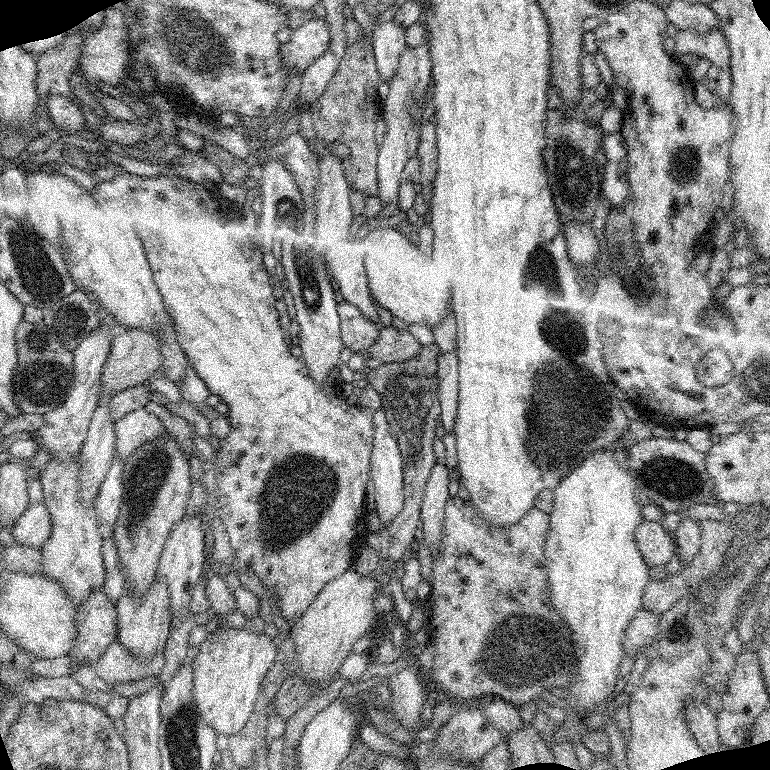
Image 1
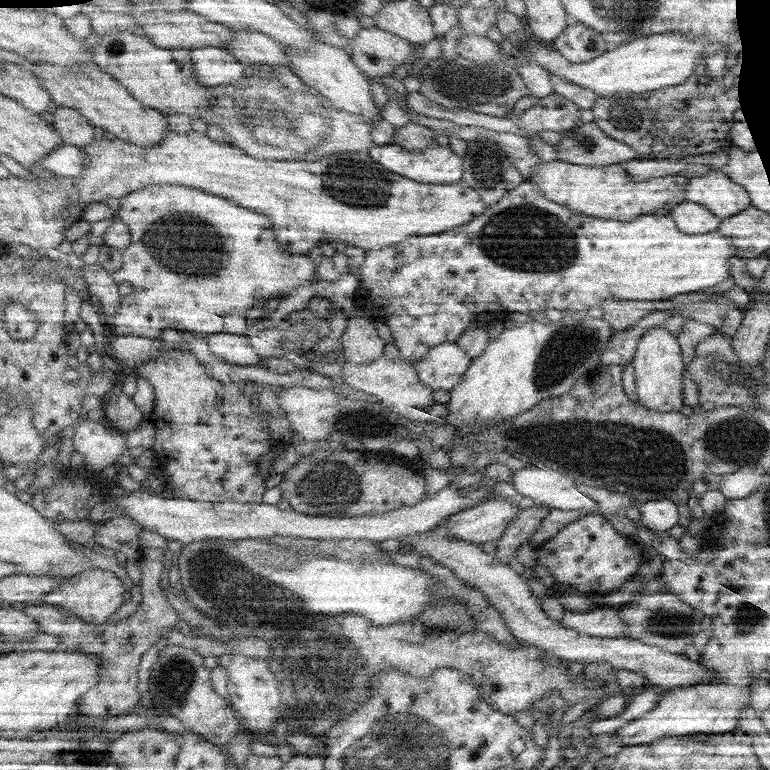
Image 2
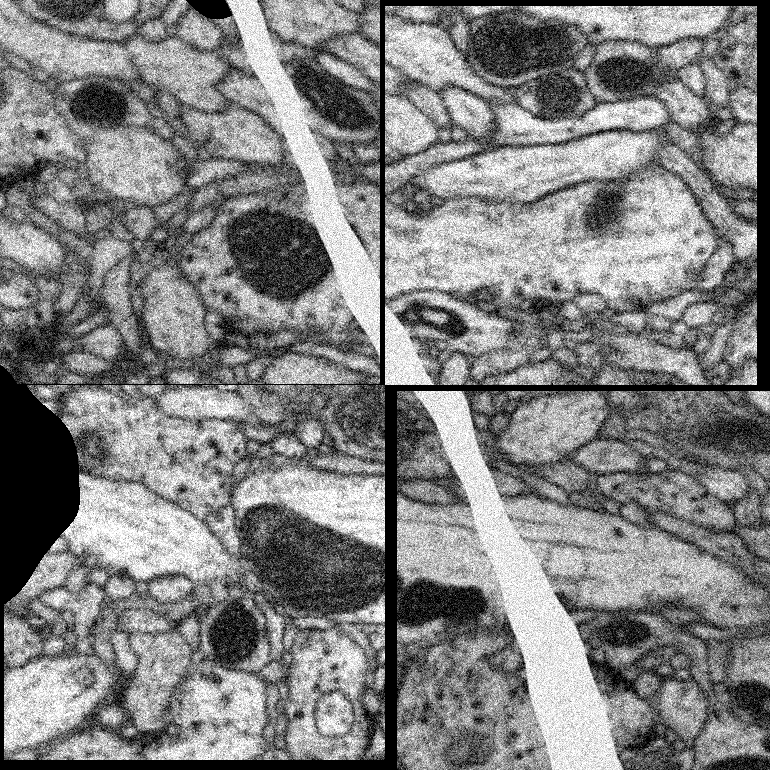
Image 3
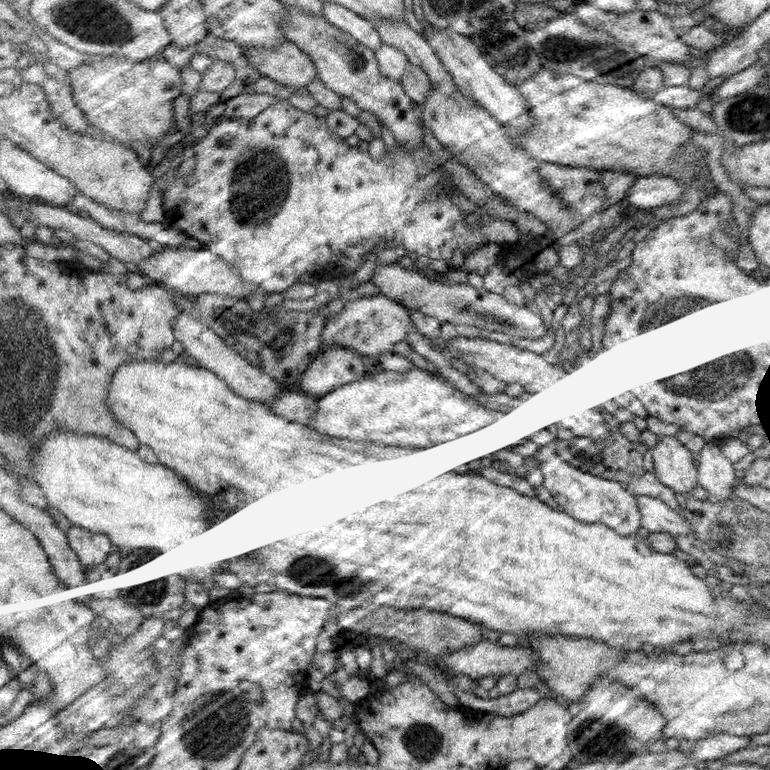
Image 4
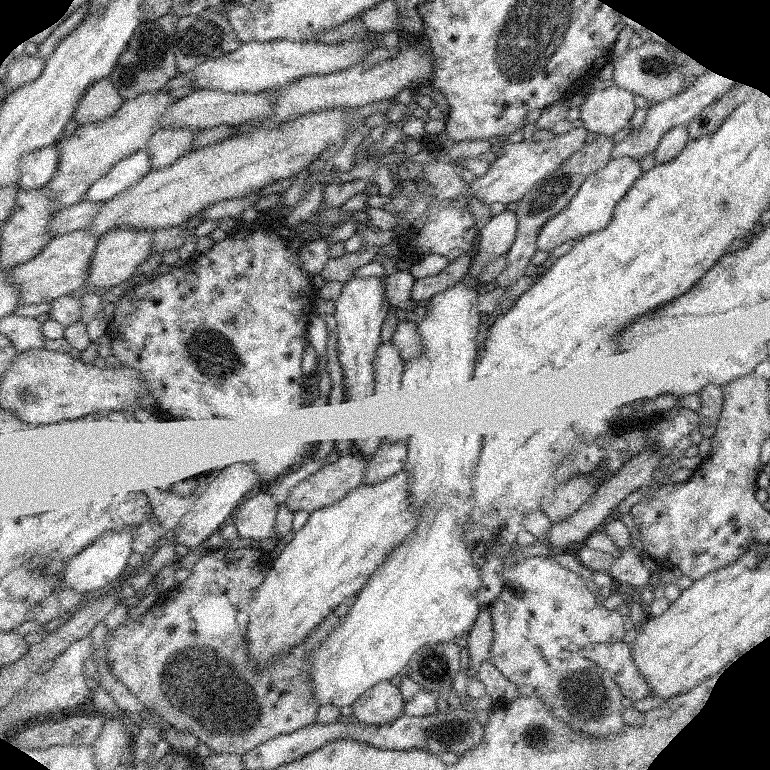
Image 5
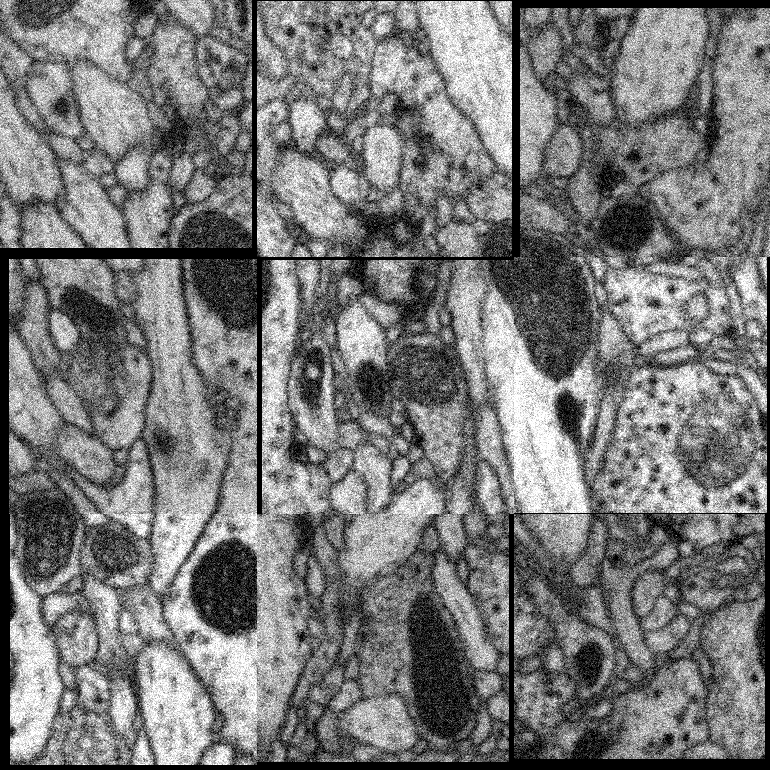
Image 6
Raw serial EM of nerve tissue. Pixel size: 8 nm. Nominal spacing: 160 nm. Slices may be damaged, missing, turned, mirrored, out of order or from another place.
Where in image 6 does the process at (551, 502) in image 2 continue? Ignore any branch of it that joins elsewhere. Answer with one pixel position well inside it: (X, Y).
(479, 652)

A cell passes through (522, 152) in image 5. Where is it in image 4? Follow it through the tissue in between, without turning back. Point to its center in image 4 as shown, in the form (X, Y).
(530, 370)

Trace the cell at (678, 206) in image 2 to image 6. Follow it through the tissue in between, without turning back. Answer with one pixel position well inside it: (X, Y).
(219, 759)

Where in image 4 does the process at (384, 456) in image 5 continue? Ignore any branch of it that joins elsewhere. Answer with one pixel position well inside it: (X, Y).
(295, 406)

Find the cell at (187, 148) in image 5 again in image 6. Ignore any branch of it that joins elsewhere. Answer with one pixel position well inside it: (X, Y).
(114, 385)

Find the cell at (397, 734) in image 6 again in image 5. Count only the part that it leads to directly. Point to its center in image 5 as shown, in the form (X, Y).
(609, 111)

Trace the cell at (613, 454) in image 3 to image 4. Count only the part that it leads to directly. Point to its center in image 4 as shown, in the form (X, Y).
(586, 497)

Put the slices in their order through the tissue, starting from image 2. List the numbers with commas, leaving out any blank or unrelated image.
2, 6, 3, 1, 4, 5

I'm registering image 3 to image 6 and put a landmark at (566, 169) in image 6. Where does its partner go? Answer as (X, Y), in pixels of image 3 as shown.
(183, 583)

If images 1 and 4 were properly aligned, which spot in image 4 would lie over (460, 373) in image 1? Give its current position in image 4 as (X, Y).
(284, 418)

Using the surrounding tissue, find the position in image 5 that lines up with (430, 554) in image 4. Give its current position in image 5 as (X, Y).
(549, 432)

